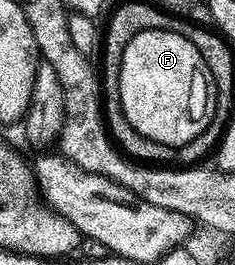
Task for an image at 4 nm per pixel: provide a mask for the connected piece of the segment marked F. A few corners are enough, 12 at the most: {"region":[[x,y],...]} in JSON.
{"region":[[136,33],[119,93],[137,133],[183,147],[210,124],[204,57]]}

